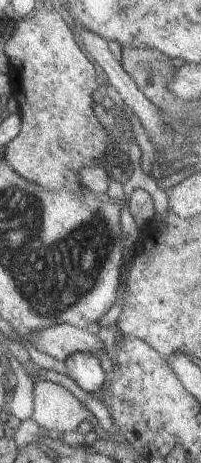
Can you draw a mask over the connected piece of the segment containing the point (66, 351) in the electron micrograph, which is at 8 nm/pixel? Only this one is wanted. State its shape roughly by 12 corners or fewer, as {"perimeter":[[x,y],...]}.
{"perimeter":[[71,324],[34,334],[39,351],[63,362],[79,352],[110,357],[97,334]]}

